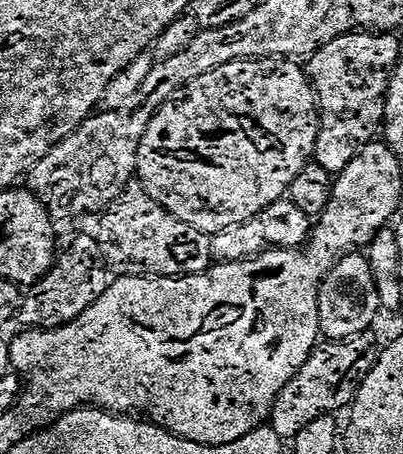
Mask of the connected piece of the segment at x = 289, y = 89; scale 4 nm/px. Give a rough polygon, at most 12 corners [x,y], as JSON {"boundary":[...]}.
{"boundary":[[297,60],[233,61],[159,107],[139,176],[215,236],[311,164]]}

